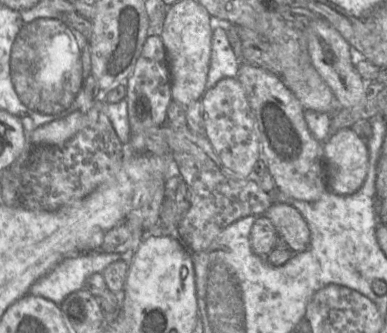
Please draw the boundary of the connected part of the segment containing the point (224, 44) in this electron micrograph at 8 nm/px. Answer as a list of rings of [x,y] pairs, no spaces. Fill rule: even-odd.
[[[214,25],[206,89],[211,89],[223,78],[236,77],[241,63],[242,59],[235,55],[225,29]]]

